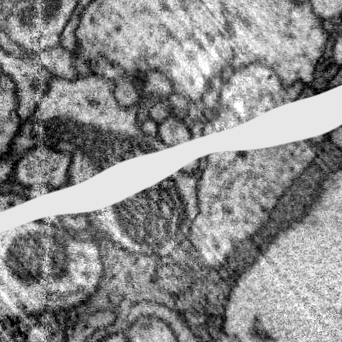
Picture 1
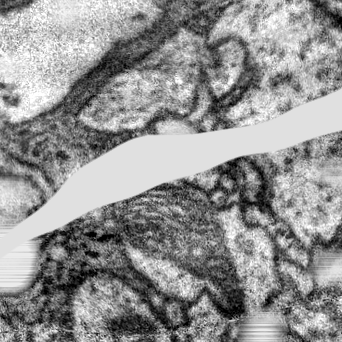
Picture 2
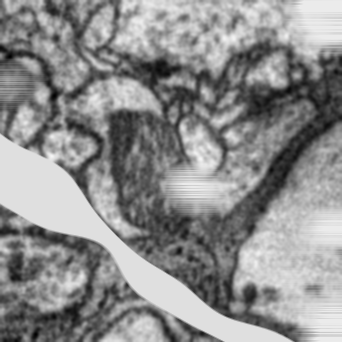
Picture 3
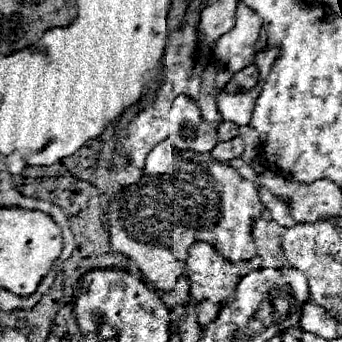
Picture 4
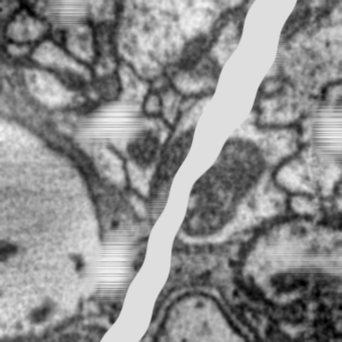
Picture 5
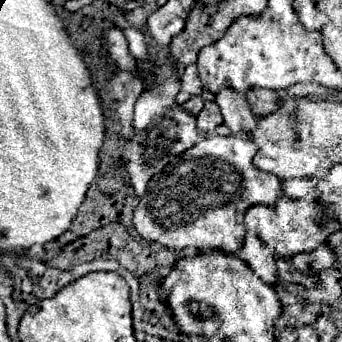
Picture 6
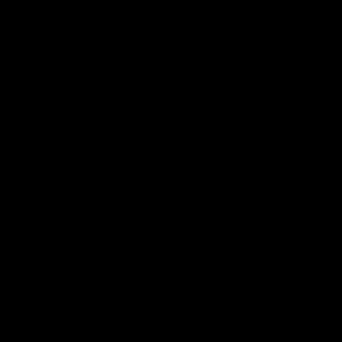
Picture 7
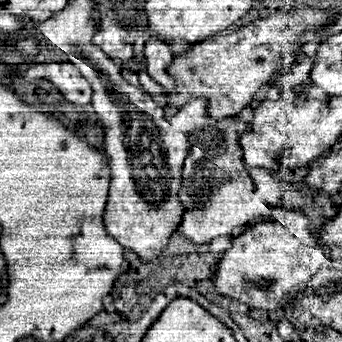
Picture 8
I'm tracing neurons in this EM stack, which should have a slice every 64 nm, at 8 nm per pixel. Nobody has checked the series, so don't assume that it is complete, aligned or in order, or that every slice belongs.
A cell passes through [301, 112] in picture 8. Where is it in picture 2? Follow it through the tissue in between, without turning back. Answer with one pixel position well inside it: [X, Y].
[207, 326]

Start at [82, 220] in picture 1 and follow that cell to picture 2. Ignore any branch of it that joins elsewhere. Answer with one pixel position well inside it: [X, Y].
[173, 313]

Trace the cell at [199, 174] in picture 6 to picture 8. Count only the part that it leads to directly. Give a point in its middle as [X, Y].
[224, 181]

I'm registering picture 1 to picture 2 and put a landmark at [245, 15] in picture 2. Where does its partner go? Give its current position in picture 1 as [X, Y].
[297, 60]

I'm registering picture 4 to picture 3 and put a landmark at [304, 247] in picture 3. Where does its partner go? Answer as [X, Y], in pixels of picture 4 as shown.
[55, 89]

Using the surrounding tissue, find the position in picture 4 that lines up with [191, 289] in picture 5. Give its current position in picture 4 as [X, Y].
[65, 223]

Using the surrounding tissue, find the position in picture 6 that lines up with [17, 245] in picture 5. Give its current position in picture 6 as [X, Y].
[4, 157]

